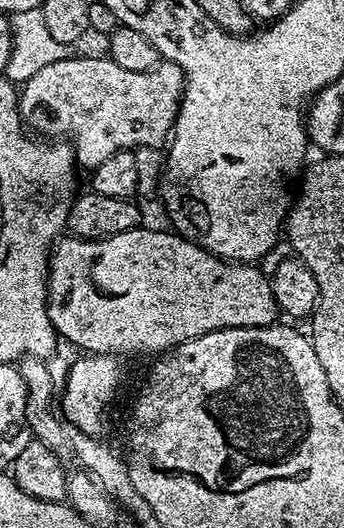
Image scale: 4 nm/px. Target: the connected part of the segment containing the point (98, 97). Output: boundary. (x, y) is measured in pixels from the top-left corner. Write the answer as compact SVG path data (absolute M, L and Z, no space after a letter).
M62 56L54 64L48 64L46 68L42 68L42 72L38 72L38 76L34 76L28 82L23 83L22 89L19 91L20 115L25 127L27 127L29 131L41 130L41 132L44 133L41 135L44 136L68 136L64 134L72 134L70 142L74 147L75 165L77 167L85 166L88 172L95 172L96 169L100 167L101 162L104 162L110 155L115 154L118 150L131 150L135 152L141 148L163 147L165 143L169 141L177 118L180 117L180 107L184 97L184 89L184 73L179 70L173 62L161 61L159 65L153 69L143 70L142 72L130 72L130 68L122 68L107 56L101 56L101 58L68 58L68 56Z

